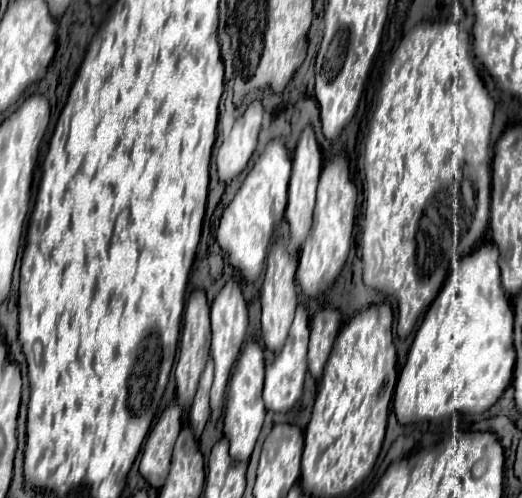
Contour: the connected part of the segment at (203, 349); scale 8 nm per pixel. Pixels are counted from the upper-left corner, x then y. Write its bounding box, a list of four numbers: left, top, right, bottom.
[175,289,211,411]

